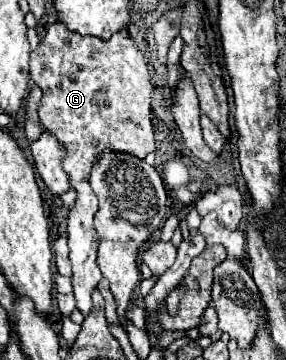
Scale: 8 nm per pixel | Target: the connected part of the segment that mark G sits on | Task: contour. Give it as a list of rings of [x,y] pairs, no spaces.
[[[57,24],[51,26],[51,30],[45,34],[45,40],[41,46],[37,46],[35,52],[31,52],[31,76],[43,90],[43,100],[39,104],[39,118],[41,124],[53,132],[67,148],[67,156],[63,160],[63,168],[69,174],[69,184],[77,190],[77,202],[69,214],[69,228],[67,228],[67,240],[69,240],[69,258],[73,266],[73,294],[77,302],[77,310],[81,310],[83,316],[89,316],[93,310],[91,304],[91,292],[101,280],[101,272],[95,264],[97,258],[97,234],[93,232],[93,216],[97,212],[97,196],[93,190],[89,190],[89,172],[93,160],[103,152],[103,148],[109,144],[115,150],[135,154],[139,158],[145,158],[149,152],[155,150],[153,140],[153,126],[151,126],[151,82],[147,72],[147,62],[143,54],[139,52],[137,44],[131,36],[111,36],[111,40],[99,40],[93,36],[81,36],[79,32],[70,31],[65,24],[60,27],[60,32],[55,30]]]

